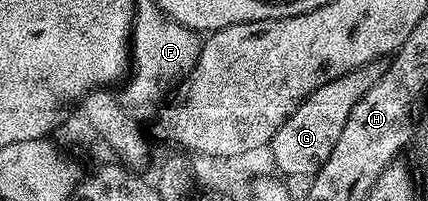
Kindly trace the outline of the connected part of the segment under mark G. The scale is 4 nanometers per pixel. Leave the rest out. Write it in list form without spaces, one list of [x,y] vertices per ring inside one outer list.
[[[385,58],[374,59],[371,63],[360,65],[344,77],[336,77],[336,81],[328,81],[328,85],[320,85],[316,93],[312,93],[294,112],[280,125],[280,129],[272,137],[268,152],[274,163],[286,175],[306,175],[313,177],[332,157],[332,149],[336,149],[336,141],[340,141],[340,133],[344,133],[344,125],[352,113],[352,105],[384,77],[388,66]]]

